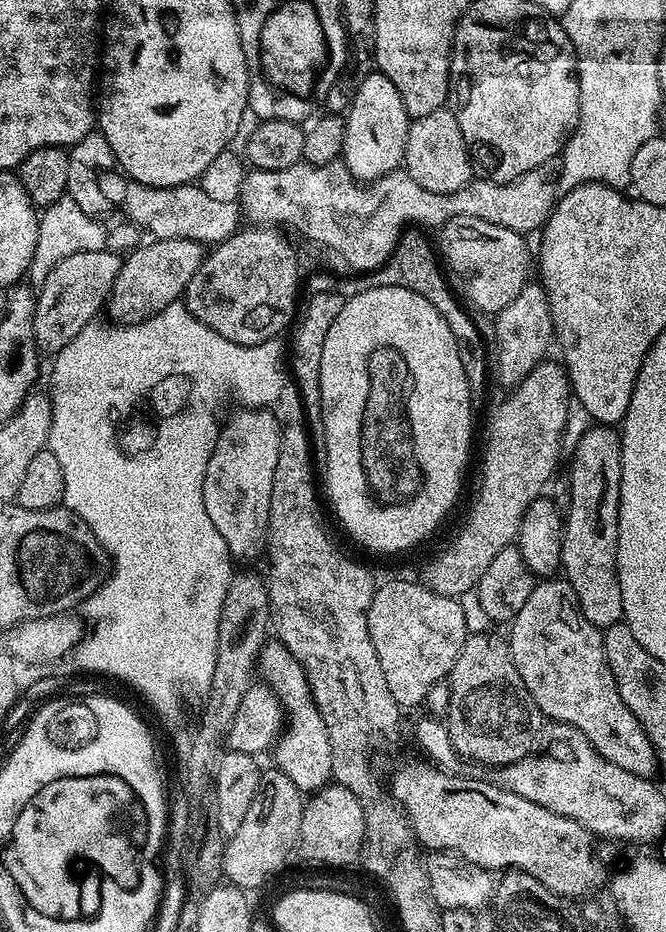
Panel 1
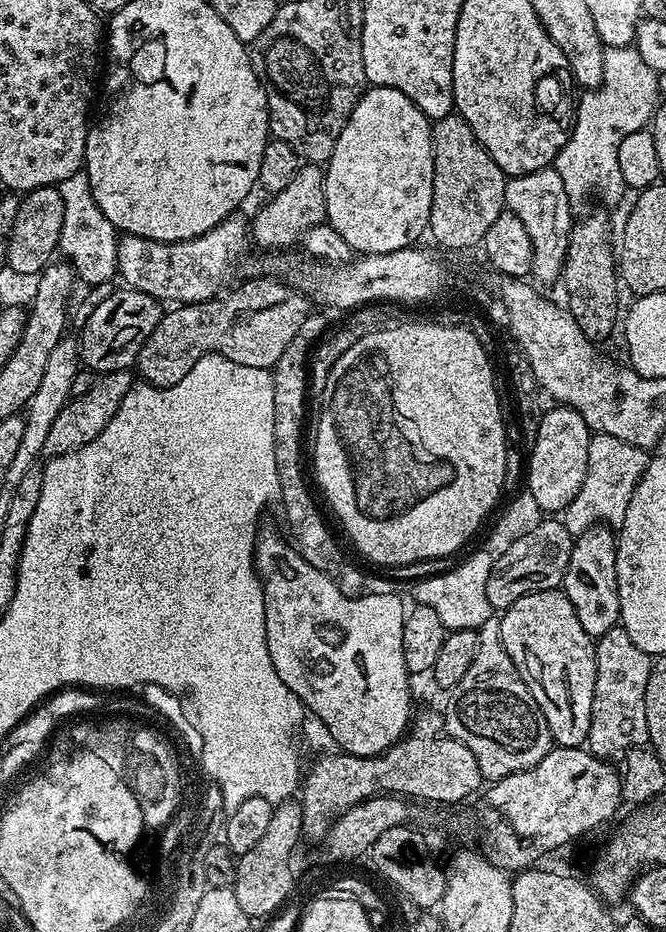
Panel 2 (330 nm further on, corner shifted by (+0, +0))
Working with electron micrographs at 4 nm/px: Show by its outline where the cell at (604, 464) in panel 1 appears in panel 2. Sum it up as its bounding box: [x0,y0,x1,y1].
[562,526,620,638]

